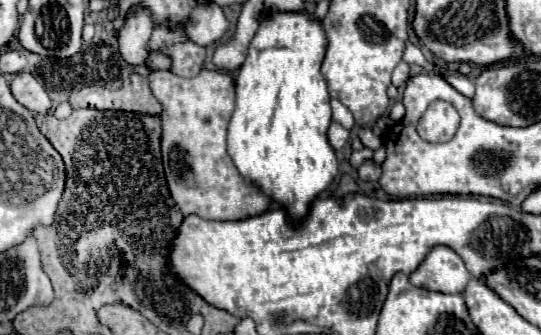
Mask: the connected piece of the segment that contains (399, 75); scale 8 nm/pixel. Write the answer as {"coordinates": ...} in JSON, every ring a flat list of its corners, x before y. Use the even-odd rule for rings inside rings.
{"coordinates":[[400,61,400,63,396,65,394,73,392,73,392,85,394,85,394,87,400,87,400,85,408,79,408,73,410,73,410,67,408,67,404,61]]}

